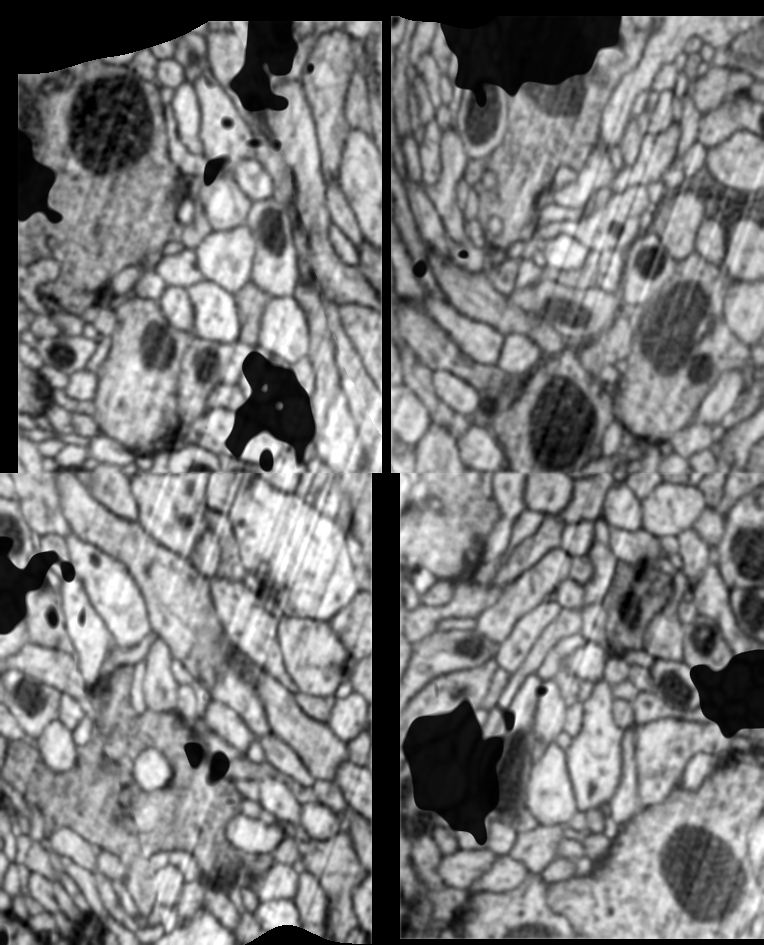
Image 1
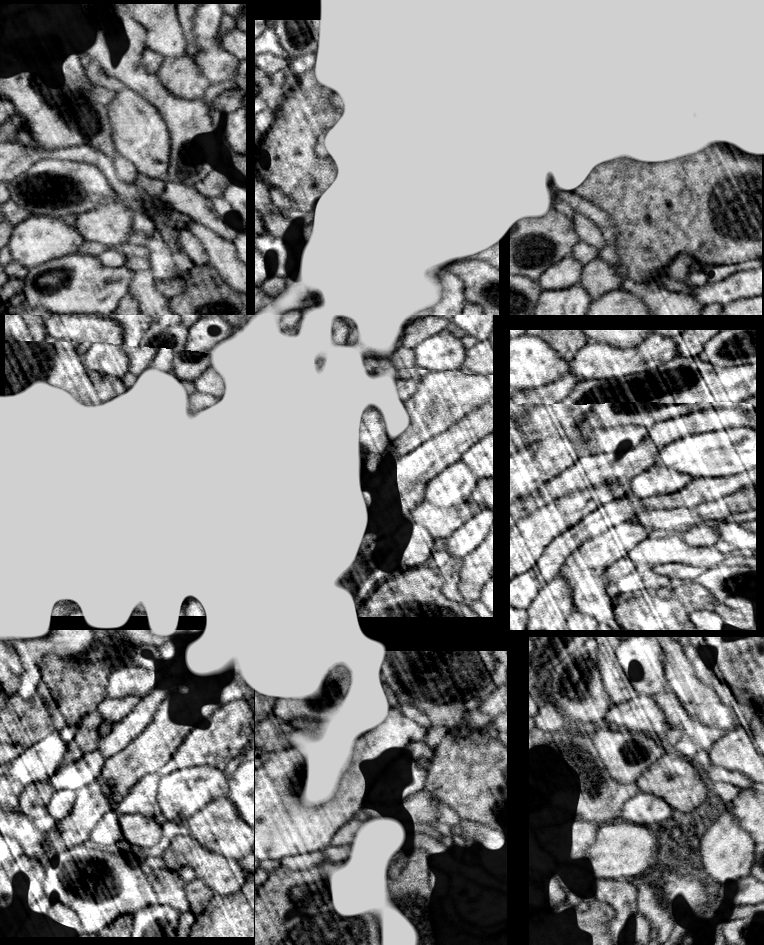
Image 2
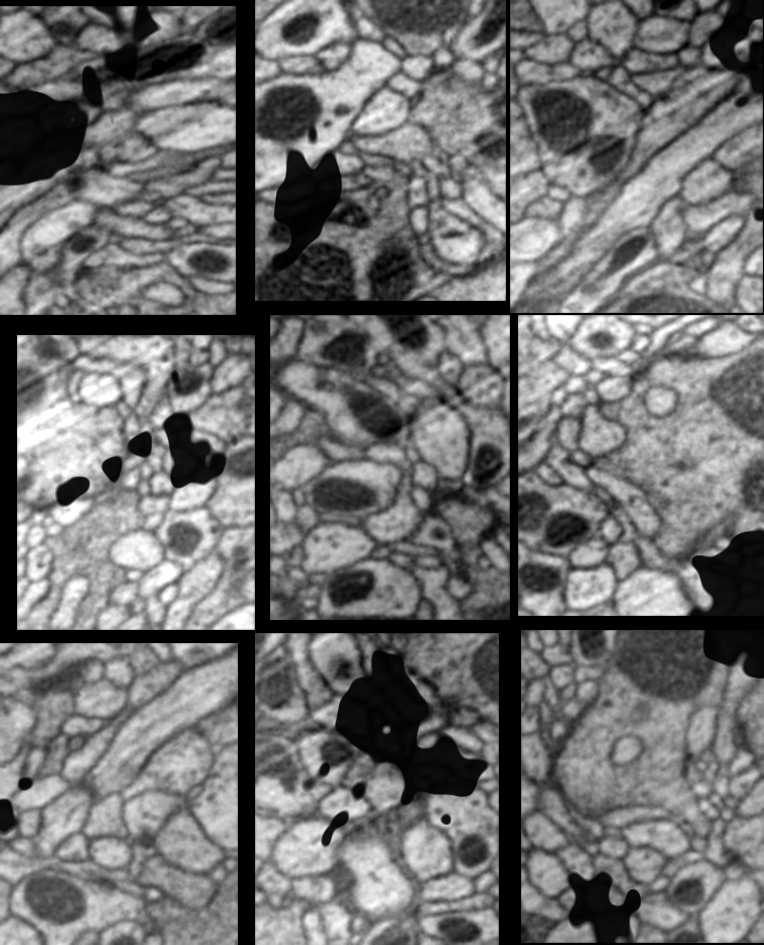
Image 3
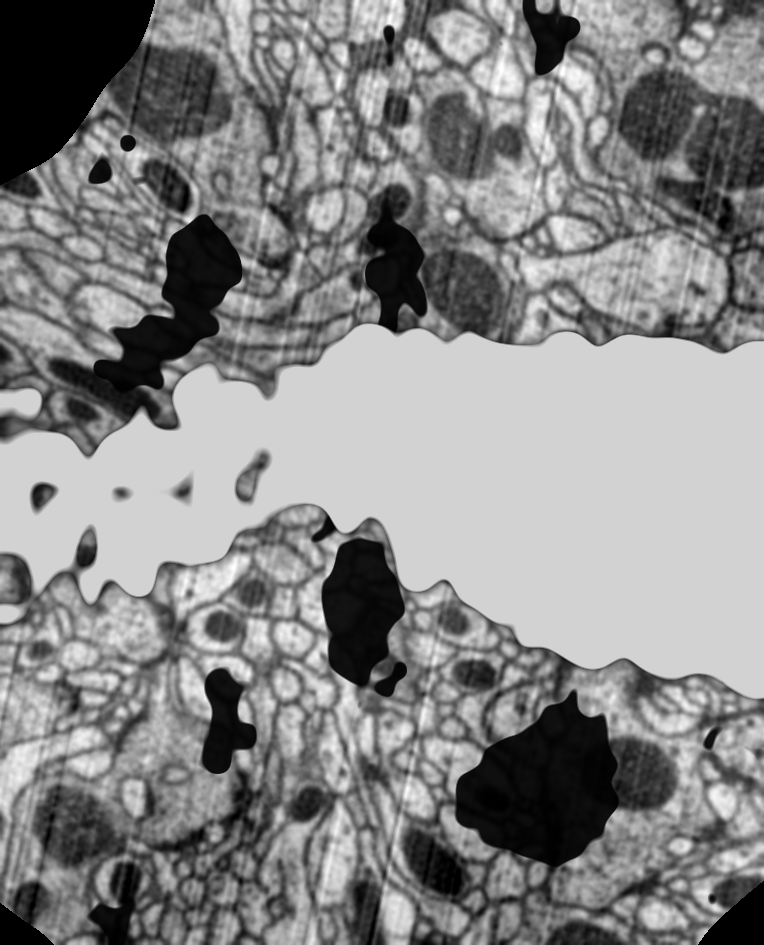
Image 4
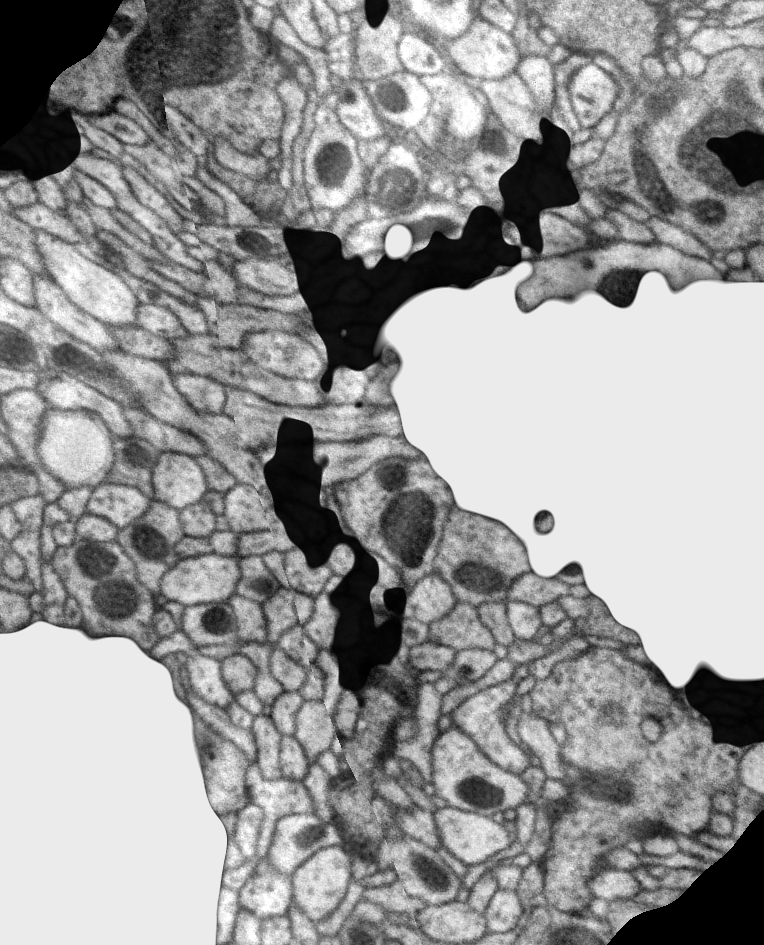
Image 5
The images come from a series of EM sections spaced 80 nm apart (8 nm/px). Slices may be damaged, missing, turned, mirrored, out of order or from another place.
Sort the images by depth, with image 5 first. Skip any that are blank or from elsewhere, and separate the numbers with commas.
5, 3, 2, 4, 1

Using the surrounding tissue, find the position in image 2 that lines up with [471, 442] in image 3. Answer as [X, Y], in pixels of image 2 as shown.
[174, 140]

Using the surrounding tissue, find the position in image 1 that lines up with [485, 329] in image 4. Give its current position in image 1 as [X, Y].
[545, 469]

